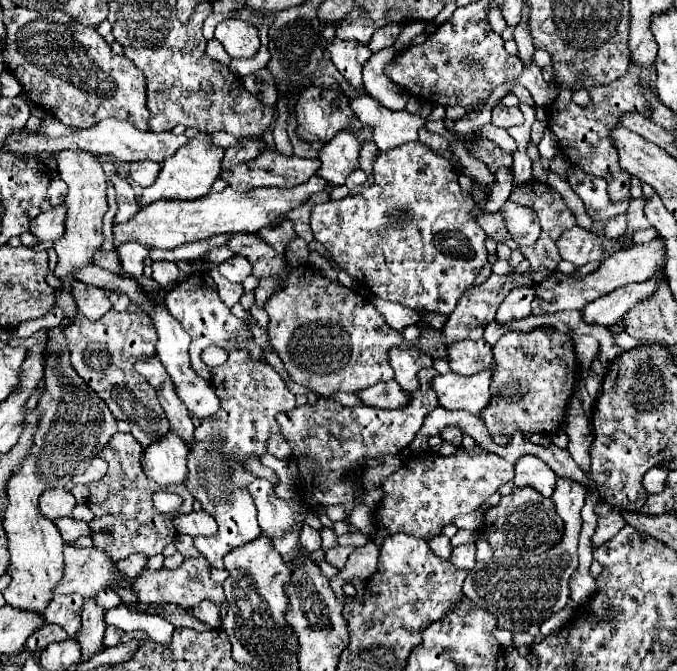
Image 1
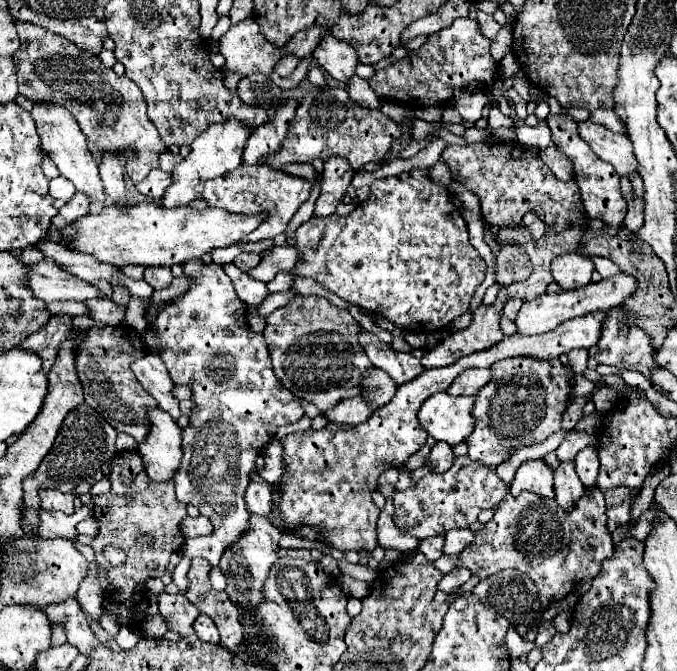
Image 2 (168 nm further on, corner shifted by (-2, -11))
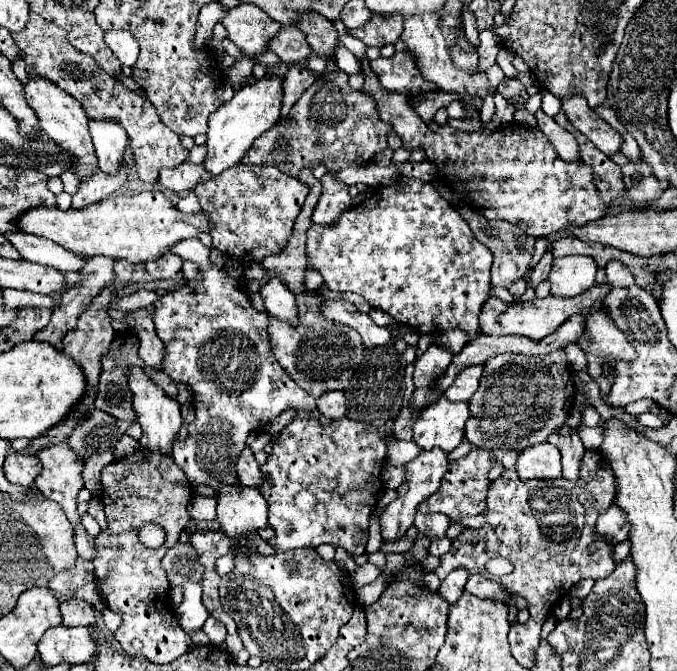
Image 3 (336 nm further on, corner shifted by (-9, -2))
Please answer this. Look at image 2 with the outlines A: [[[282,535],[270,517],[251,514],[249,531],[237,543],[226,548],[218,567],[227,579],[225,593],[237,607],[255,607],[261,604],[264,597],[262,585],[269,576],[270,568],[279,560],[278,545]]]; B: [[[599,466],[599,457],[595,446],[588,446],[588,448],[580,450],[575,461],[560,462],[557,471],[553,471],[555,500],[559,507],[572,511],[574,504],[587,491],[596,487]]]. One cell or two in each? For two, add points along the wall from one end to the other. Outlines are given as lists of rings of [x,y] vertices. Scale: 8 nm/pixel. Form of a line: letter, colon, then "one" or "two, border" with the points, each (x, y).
A: one
B: two, border (575, 461), (575, 472), (586, 491)

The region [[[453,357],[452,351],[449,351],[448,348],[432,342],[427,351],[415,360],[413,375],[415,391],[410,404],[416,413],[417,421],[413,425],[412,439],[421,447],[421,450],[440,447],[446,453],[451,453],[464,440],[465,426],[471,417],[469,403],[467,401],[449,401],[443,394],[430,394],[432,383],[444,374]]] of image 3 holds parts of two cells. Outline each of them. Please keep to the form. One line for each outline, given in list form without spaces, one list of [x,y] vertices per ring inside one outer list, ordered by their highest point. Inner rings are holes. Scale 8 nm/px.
[[[432,342],[427,351],[416,358],[413,375],[415,391],[410,400],[415,413],[424,410],[424,407],[438,398],[438,394],[430,394],[430,388],[434,380],[444,374],[453,357],[448,348]]]
[[[438,394],[434,403],[416,413],[413,440],[421,450],[440,447],[451,453],[464,440],[465,426],[471,417],[467,401],[449,401]]]

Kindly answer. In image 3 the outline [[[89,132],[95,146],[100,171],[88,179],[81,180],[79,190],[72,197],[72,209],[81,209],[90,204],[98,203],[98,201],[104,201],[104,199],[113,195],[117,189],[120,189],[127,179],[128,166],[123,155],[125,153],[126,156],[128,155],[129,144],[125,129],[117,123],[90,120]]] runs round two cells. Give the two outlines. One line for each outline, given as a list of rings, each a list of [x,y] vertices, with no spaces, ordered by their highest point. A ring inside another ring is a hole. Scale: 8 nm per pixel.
[[[107,121],[89,122],[89,132],[95,146],[95,154],[99,169],[108,175],[117,173],[117,170],[126,163],[123,155],[128,155],[128,135],[125,129],[117,123]]]
[[[127,163],[122,164],[117,173],[108,175],[103,171],[98,171],[88,179],[81,180],[79,190],[73,195],[72,209],[81,209],[90,204],[98,203],[109,198],[117,189],[125,183],[128,174]]]

